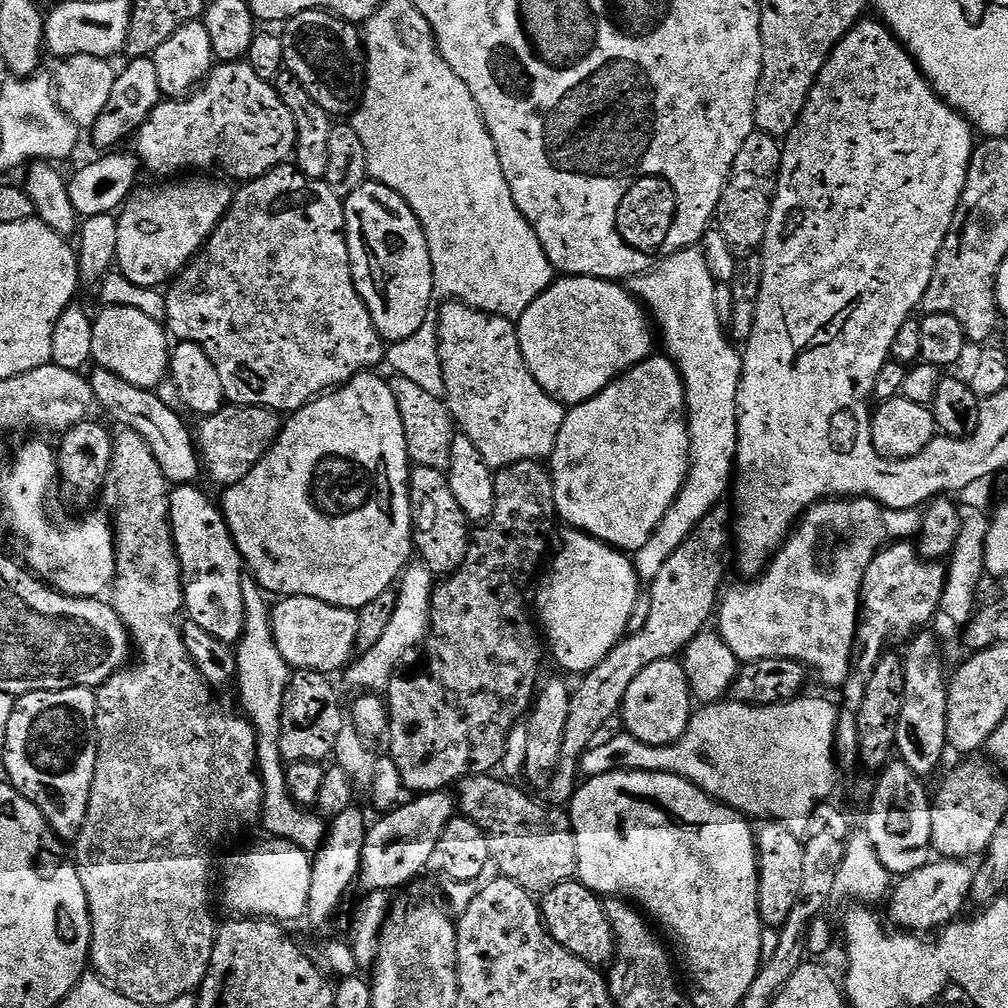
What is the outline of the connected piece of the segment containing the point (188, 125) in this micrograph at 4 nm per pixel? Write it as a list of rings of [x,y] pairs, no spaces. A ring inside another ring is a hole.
[[[220,62],[195,92],[183,98],[165,99],[158,105],[148,115],[139,132],[135,133],[135,140],[134,152],[143,171],[145,168],[156,176],[164,176],[160,178],[172,178],[177,174],[219,174],[221,177],[229,176],[224,177],[229,181],[247,182],[257,180],[293,159],[296,151],[296,127],[294,114],[286,110],[275,87],[269,81],[258,78],[258,74],[254,74],[248,63]]]

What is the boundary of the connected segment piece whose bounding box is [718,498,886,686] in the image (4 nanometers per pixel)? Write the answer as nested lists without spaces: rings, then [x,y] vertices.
[[[837,498],[809,509],[763,575],[755,583],[746,582],[743,588],[734,589],[719,601],[720,638],[740,662],[766,658],[796,660],[813,673],[820,672],[826,683],[844,685],[854,663],[862,582],[870,562],[885,543],[884,538],[886,540],[886,516],[875,500]]]

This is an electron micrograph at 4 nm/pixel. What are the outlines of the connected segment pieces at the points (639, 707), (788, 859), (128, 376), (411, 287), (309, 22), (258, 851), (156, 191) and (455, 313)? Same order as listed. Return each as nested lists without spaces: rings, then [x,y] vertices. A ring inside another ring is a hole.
[[[665,662],[646,666],[646,670],[634,678],[630,690],[626,690],[622,720],[624,716],[627,735],[638,738],[643,744],[675,744],[688,731],[688,700],[690,691],[683,663]]]
[[[768,822],[757,833],[757,857],[760,862],[759,912],[761,923],[772,930],[788,923],[802,894],[804,878],[804,843],[782,822]]]
[[[130,306],[101,307],[92,320],[91,359],[99,367],[113,372],[130,386],[156,390],[170,372],[170,341],[165,325]]]
[[[365,182],[354,194],[343,197],[344,233],[348,239],[348,253],[352,263],[352,277],[362,302],[368,307],[370,318],[381,340],[395,342],[410,338],[426,318],[427,308],[434,301],[432,263],[426,234],[407,202],[394,190],[375,182]]]
[[[303,12],[287,21],[283,28],[285,69],[291,72],[294,78],[298,78],[302,86],[306,86],[306,94],[310,94],[310,98],[314,98],[314,102],[318,102],[318,106],[322,106],[322,110],[326,110],[329,116],[351,117],[358,107],[358,101],[362,96],[361,89],[366,83],[366,61],[361,29],[327,12]]]
[[[269,839],[269,844],[236,852],[224,864],[224,904],[236,918],[263,918],[268,922],[296,920],[305,915],[310,895],[312,860],[298,845],[282,839]]]
[[[180,178],[175,182],[161,183],[164,184],[161,188],[137,187],[118,216],[118,246],[114,263],[118,272],[130,282],[152,289],[159,289],[162,286],[160,284],[167,285],[179,276],[204,247],[212,231],[220,225],[221,218],[232,205],[233,189],[228,189],[227,183],[224,185],[219,182],[224,183],[216,178]]]
[[[444,302],[438,322],[447,408],[459,431],[478,446],[489,468],[509,468],[523,460],[547,461],[558,442],[565,405],[558,403],[530,374],[522,358],[516,324],[465,304]]]

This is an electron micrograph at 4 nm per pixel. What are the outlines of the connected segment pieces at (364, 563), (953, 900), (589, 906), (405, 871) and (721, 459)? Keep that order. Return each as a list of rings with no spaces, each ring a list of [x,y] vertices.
[[[371,371],[362,372],[359,376],[340,385],[335,390],[329,390],[323,396],[312,400],[305,408],[299,408],[291,413],[283,421],[280,435],[271,448],[265,452],[263,458],[242,478],[237,484],[225,487],[224,506],[222,513],[224,521],[232,531],[232,537],[236,543],[236,549],[240,551],[240,559],[244,561],[247,571],[250,573],[260,588],[265,593],[277,592],[277,597],[305,596],[316,598],[327,604],[333,604],[339,608],[351,608],[358,610],[378,594],[389,591],[401,578],[401,573],[408,568],[414,556],[412,543],[412,503],[408,493],[408,478],[410,475],[410,461],[408,458],[406,436],[403,433],[401,415],[398,414],[397,403],[390,392],[390,386],[384,376],[372,376]]]
[[[943,858],[928,863],[922,870],[914,870],[914,874],[903,877],[891,889],[892,905],[888,908],[887,919],[892,919],[897,929],[912,934],[932,934],[947,929],[963,913],[960,911],[963,910],[964,903],[969,903],[973,873],[971,863]]]
[[[569,882],[566,884],[554,886],[554,888],[545,892],[539,901],[540,915],[544,918],[544,924],[548,927],[548,932],[554,938],[554,942],[558,942],[566,950],[570,950],[570,954],[574,954],[578,958],[582,958],[593,966],[611,965],[616,954],[616,939],[612,933],[610,926],[610,918],[605,901],[596,893],[592,892],[579,882]]]
[[[447,791],[420,794],[381,815],[381,820],[367,829],[359,883],[372,888],[368,890],[373,893],[388,894],[391,888],[410,883],[428,863],[433,863],[438,838],[442,838],[442,830],[454,818],[454,800],[448,795]]]
[[[693,246],[676,252],[668,260],[656,265],[651,272],[631,277],[630,291],[645,309],[650,313],[655,327],[664,335],[664,348],[668,359],[676,364],[680,376],[684,380],[684,397],[688,403],[688,433],[692,443],[692,462],[688,469],[688,479],[685,480],[680,495],[662,518],[660,525],[654,530],[646,546],[637,548],[634,553],[636,574],[641,581],[651,582],[658,578],[666,560],[688,541],[689,536],[711,513],[712,509],[721,503],[724,491],[729,491],[734,480],[734,465],[736,463],[736,443],[738,442],[738,422],[736,403],[738,402],[738,386],[744,375],[744,362],[739,351],[736,352],[733,341],[726,335],[725,325],[720,323],[716,309],[716,289],[718,285],[706,266],[703,247]]]

